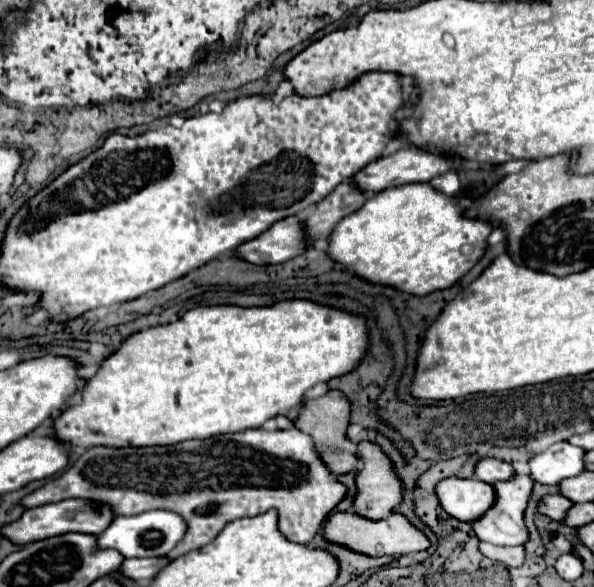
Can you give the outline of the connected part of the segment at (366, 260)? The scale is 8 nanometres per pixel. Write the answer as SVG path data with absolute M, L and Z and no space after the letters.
M405 184L397 188L387 188L355 210L353 214L345 216L329 234L327 254L333 262L341 264L349 274L359 276L371 284L391 286L399 292L411 296L427 296L435 290L445 290L453 286L469 268L485 252L485 240L491 234L493 226L487 220L469 220L463 218L463 208L453 204L453 196L439 194L427 184Z

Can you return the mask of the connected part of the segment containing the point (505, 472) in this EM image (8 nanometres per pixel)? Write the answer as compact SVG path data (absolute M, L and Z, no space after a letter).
M481 458L475 464L475 478L483 480L487 484L497 482L497 480L505 480L505 478L511 478L511 476L513 476L513 468L511 468L511 464L507 464L503 460Z

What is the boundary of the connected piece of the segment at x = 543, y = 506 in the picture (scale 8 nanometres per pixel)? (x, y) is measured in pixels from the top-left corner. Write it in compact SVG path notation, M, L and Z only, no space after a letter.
M547 494L539 504L537 504L537 512L549 516L551 520L561 520L565 510L569 510L571 502L567 498L561 498L561 494Z

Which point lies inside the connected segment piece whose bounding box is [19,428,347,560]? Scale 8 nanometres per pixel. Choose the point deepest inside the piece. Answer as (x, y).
(209, 483)

